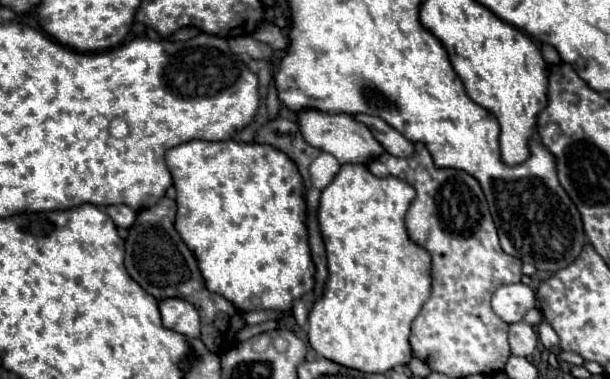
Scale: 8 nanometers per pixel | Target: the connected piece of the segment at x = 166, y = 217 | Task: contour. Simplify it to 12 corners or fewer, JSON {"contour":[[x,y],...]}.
{"contour":[[177,203],[141,209],[125,239],[129,275],[157,301],[201,311],[201,339],[221,355],[245,313],[211,293],[175,231]]}

